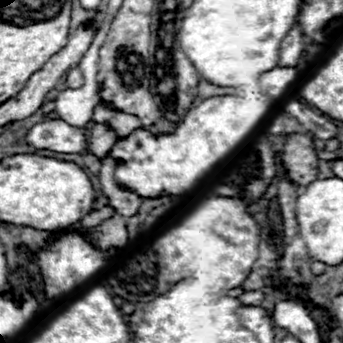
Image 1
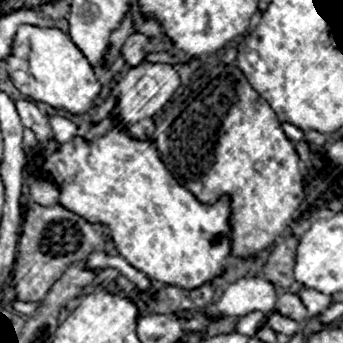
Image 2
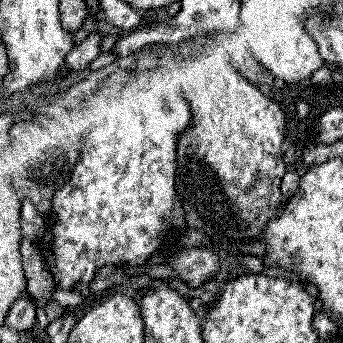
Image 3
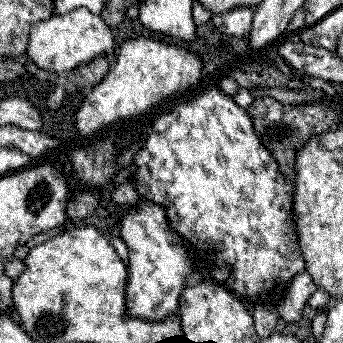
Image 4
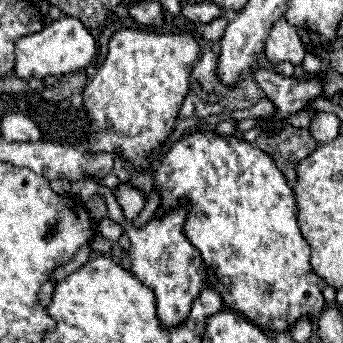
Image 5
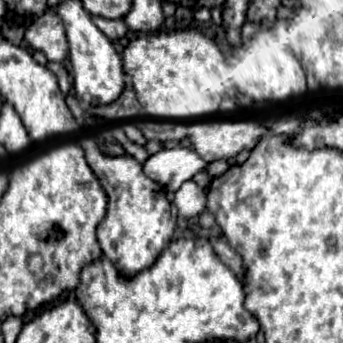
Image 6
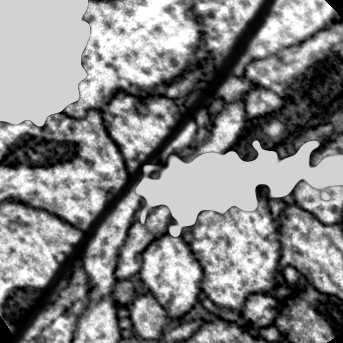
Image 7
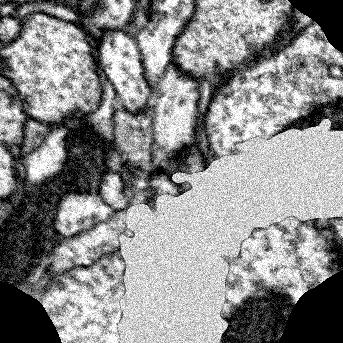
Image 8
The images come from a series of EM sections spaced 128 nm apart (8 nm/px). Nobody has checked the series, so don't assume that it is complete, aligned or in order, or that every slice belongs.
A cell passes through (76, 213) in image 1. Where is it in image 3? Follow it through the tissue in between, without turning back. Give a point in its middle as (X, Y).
(111, 337)

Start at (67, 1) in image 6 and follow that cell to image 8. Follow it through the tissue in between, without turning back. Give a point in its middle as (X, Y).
(121, 58)

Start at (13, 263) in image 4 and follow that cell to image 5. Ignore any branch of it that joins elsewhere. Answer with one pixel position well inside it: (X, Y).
(45, 297)

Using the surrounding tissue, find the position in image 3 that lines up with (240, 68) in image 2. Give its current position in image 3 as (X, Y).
(282, 249)

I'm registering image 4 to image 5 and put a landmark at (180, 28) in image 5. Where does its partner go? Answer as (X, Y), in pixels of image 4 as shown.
(198, 32)

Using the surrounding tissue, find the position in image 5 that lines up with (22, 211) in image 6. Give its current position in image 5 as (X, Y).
(279, 248)

